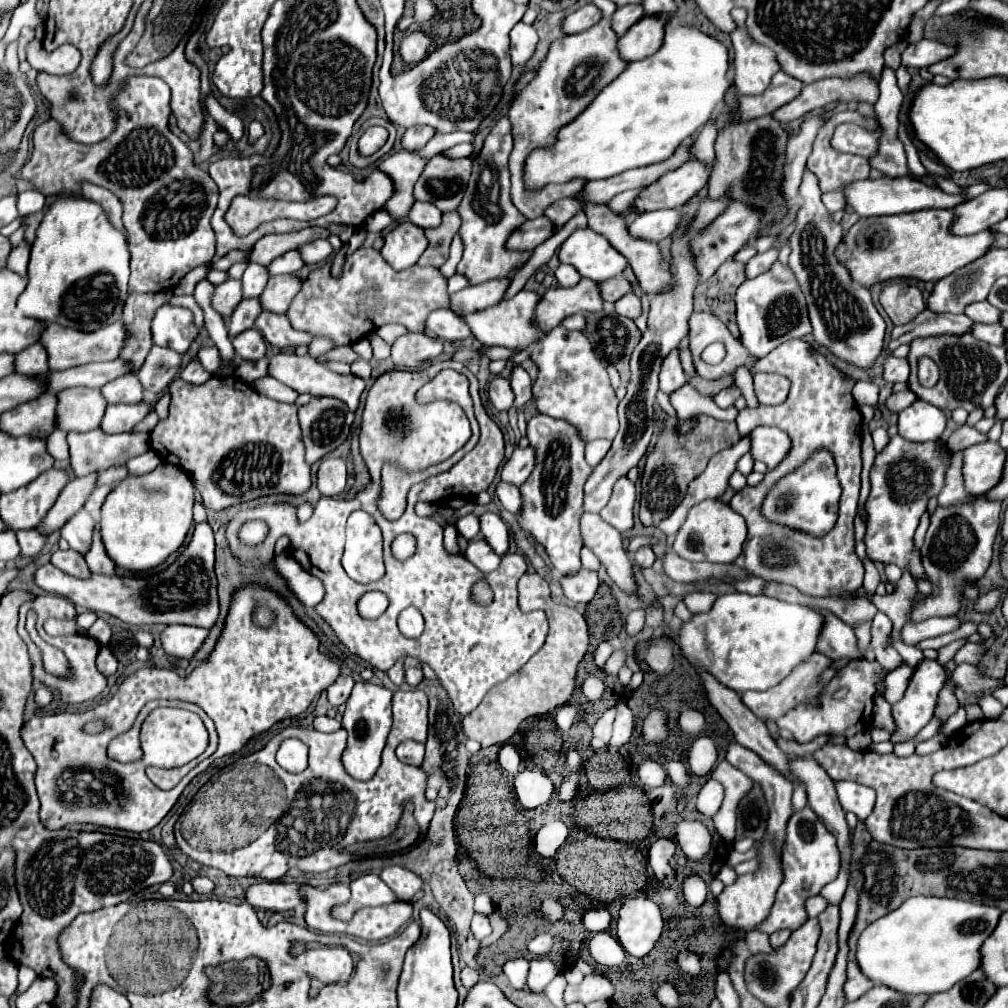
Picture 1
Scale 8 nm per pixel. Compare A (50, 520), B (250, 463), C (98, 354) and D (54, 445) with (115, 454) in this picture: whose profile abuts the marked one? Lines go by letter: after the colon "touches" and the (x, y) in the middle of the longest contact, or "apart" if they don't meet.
A: touches (87, 474)
B: touches (149, 441)
C: apart
D: touches (68, 448)

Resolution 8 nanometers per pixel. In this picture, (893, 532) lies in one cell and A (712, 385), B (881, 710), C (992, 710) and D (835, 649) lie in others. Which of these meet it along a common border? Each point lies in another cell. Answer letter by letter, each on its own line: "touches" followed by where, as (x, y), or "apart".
A: apart
B: apart
C: apart
D: apart

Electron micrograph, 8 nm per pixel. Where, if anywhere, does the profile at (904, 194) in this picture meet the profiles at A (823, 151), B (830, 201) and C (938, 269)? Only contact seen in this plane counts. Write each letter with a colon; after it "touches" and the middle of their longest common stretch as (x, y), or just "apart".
A: touches (854, 181)
B: touches (843, 197)
C: touches (905, 212)

